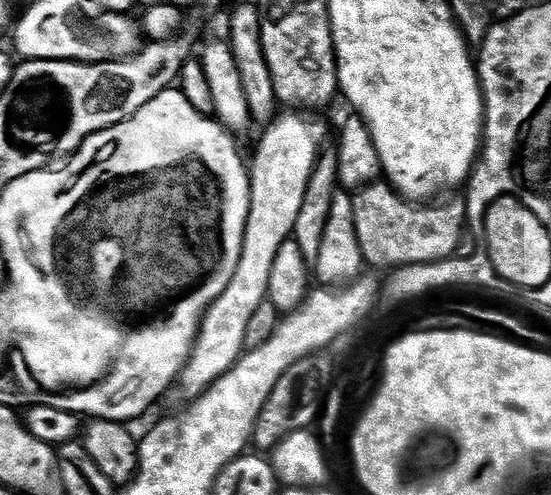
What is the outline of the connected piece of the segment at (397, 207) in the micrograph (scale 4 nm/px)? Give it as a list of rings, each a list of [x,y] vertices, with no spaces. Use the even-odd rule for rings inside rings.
[[[369,182],[364,184],[352,196],[354,206],[354,230],[358,230],[358,246],[362,246],[365,265],[376,268],[395,270],[408,267],[411,264],[437,264],[440,261],[451,260],[457,255],[456,247],[460,239],[466,236],[465,201],[458,198],[452,200],[445,208],[428,208],[432,206],[417,206],[401,196],[387,182]]]

